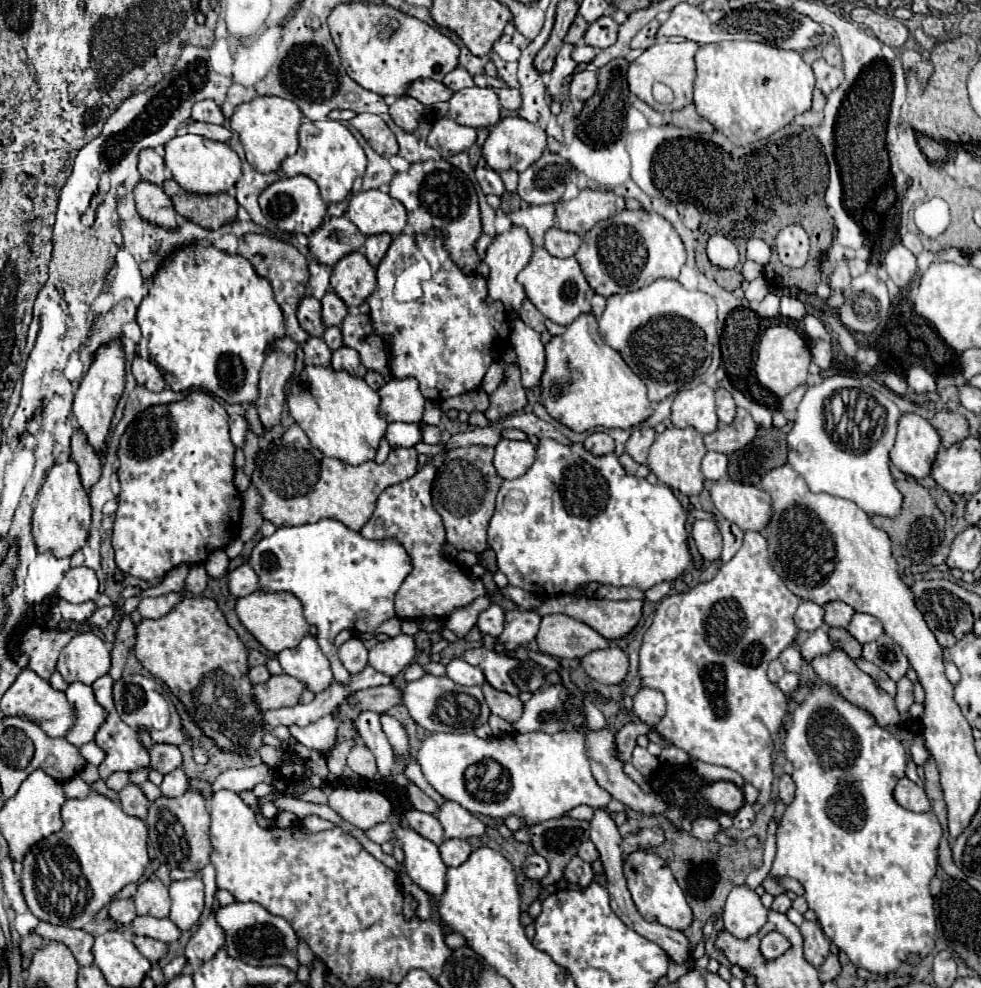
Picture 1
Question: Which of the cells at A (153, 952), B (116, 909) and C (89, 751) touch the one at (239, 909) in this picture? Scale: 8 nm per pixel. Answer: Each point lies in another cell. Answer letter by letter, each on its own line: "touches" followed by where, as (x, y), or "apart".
A: apart
B: apart
C: apart

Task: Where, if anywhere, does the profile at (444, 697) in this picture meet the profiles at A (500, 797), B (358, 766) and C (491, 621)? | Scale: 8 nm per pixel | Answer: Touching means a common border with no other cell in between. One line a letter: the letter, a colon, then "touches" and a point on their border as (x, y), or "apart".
A: touches (452, 732)
B: apart
C: apart

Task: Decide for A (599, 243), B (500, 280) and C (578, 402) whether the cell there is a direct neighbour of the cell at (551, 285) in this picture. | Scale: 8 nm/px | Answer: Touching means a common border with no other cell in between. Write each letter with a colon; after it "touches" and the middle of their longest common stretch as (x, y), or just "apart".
A: touches (583, 273)
B: touches (521, 271)
C: touches (576, 318)

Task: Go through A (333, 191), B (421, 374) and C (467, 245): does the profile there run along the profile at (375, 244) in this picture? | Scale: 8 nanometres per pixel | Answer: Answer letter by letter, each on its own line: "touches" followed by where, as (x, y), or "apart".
A: apart
B: touches (386, 252)
C: apart

